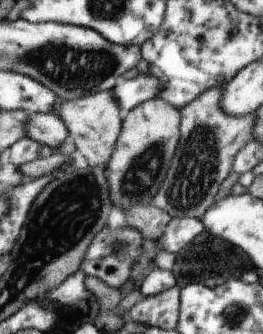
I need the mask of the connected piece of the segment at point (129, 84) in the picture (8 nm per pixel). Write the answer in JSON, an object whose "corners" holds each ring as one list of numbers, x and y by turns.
{"corners":[[147,74,132,79,120,78,113,85,111,94,115,102,120,104,121,110,129,112,133,106,157,97,161,89,160,80]]}

